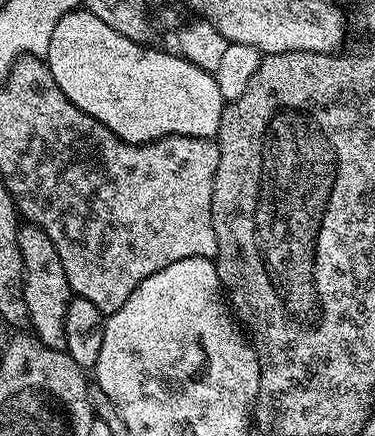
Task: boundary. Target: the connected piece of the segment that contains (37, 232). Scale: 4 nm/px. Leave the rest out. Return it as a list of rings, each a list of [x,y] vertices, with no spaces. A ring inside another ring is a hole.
[[[21,224],[16,231],[18,251],[24,268],[24,302],[28,312],[28,323],[31,332],[46,347],[62,349],[66,347],[66,307],[73,296],[68,285],[62,259],[50,243],[50,235],[37,225]]]

